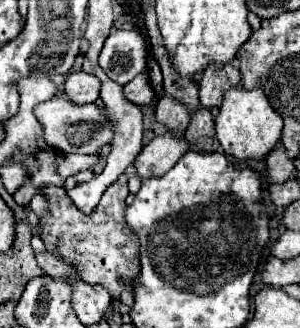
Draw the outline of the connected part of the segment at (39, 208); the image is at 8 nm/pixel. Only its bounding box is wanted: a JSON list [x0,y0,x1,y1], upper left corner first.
[29,195,49,219]

